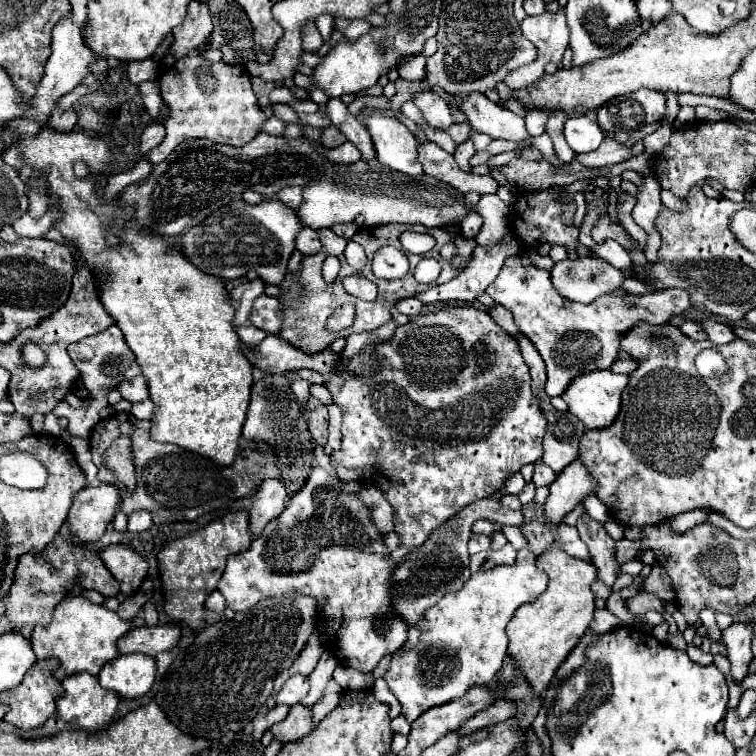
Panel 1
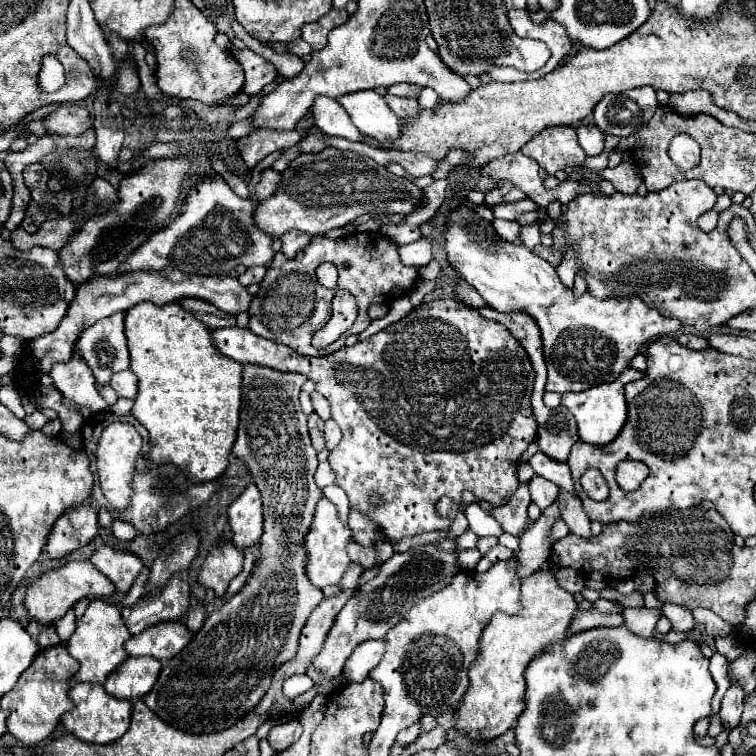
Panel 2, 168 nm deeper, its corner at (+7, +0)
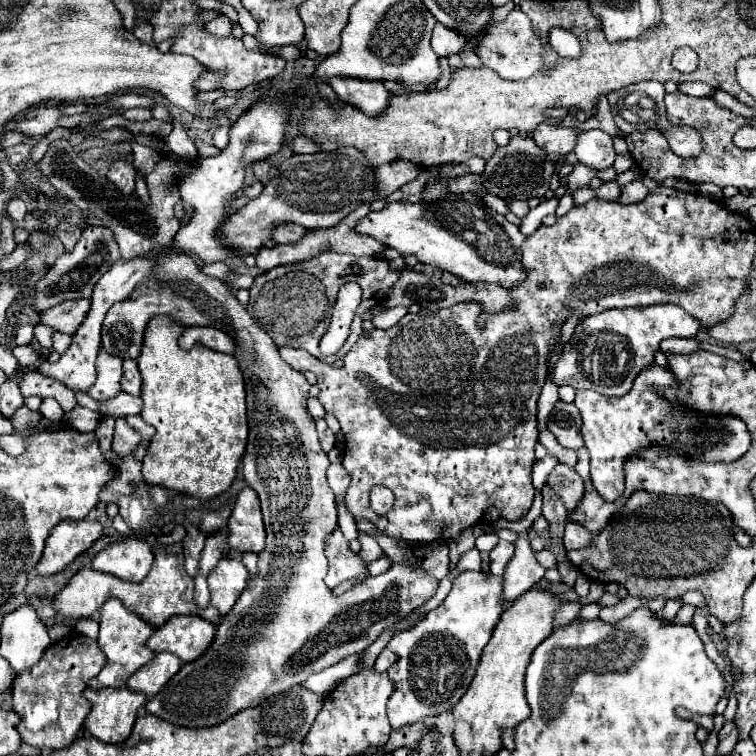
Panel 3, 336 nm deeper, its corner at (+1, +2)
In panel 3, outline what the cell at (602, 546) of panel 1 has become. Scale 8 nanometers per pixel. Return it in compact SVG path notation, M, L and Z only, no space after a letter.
M559 463L551 471L551 475L547 479L547 485L563 499L563 503L569 511L573 511L583 497L583 479L579 477L579 473L575 473L567 465Z

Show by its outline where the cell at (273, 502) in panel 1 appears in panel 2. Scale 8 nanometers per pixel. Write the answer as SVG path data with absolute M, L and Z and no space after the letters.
M251 483L241 497L229 505L229 525L233 531L231 541L239 549L259 543L263 535L263 505L255 483Z

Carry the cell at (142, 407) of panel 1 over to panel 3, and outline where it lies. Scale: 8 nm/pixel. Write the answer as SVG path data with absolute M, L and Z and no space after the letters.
M121 391L117 397L107 399L107 401L101 401L99 405L101 405L99 407L99 413L105 415L105 417L127 417L127 415L141 413L143 399L141 397L127 395L127 393Z

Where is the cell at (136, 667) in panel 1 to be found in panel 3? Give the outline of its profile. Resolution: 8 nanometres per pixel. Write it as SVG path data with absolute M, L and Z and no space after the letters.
M157 653L151 659L151 663L145 663L143 669L131 675L131 679L127 681L127 687L131 691L145 693L147 697L155 697L167 685L167 679L171 679L181 667L183 667L183 661L177 655Z

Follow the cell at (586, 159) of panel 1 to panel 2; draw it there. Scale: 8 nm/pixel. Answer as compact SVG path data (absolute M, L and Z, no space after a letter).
M549 127L535 135L521 149L527 157L535 159L549 175L555 175L559 169L573 165L583 165L585 153L579 143L569 137L569 127Z

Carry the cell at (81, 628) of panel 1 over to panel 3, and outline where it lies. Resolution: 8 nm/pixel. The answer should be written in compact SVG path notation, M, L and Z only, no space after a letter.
M107 599L107 603L101 607L101 629L99 629L99 647L107 655L107 665L103 671L89 681L91 689L103 689L103 687L123 687L127 679L143 667L147 661L155 657L155 653L145 645L147 639L153 635L155 627L145 623L139 615L125 609L125 605L119 599Z

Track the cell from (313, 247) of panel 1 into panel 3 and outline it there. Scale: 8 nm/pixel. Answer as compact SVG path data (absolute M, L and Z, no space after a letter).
M283 223L279 227L273 229L271 233L271 239L275 243L281 243L281 245L289 245L289 243L297 243L301 237L305 235L305 229L295 225L295 223Z

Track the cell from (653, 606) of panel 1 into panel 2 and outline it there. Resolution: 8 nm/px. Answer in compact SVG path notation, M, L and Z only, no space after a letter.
M597 599L593 603L593 609L601 611L601 613L621 613L621 605L615 601L609 601L609 599Z

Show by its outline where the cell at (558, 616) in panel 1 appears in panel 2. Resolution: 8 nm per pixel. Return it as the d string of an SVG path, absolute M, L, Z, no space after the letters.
M543 567L531 577L525 577L521 581L521 605L523 611L519 615L507 615L507 613L495 613L493 621L485 627L485 633L481 635L481 653L477 661L473 663L473 669L469 671L469 693L465 693L461 705L459 705L459 717L457 717L457 729L465 731L471 739L495 739L503 735L507 729L511 729L517 721L517 717L525 709L525 669L527 665L549 645L559 643L571 635L571 621L573 613L577 611L575 597L565 591L557 579L555 579L557 567Z

